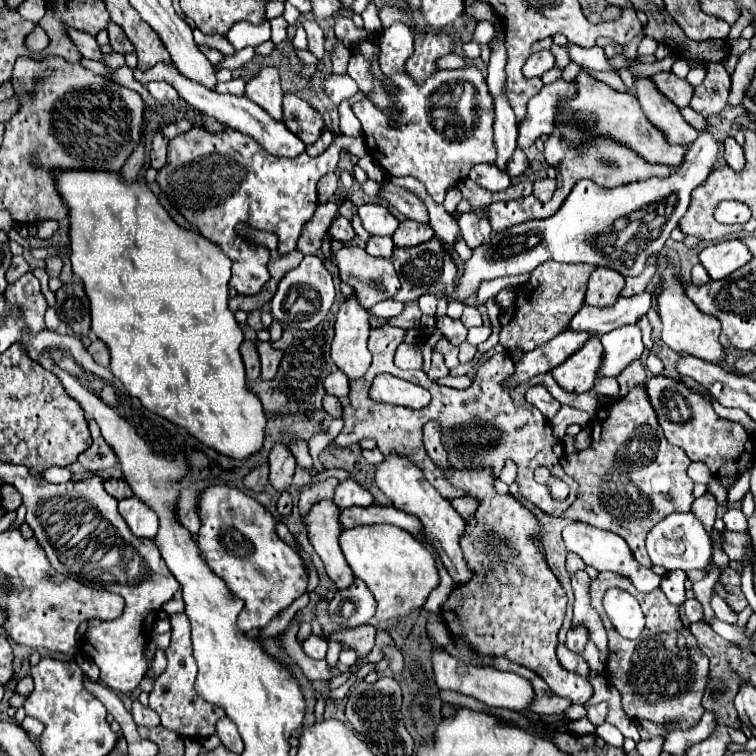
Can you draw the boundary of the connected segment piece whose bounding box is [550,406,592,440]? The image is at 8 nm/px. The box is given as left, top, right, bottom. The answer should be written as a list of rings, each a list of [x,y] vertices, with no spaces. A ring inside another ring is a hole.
[[[562,406],[560,412],[556,414],[556,418],[550,424],[552,424],[554,434],[562,440],[564,434],[566,434],[566,428],[570,424],[578,424],[582,428],[590,428],[592,426],[592,416],[586,414],[586,412],[582,412],[582,410],[576,410],[572,406]]]

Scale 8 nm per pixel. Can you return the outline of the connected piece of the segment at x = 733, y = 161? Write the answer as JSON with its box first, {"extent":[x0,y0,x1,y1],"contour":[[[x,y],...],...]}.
{"extent":[724,136,744,172],"contour":[[[730,136],[724,138],[724,158],[726,158],[726,164],[734,168],[734,172],[738,172],[740,168],[744,168],[744,150]]]}

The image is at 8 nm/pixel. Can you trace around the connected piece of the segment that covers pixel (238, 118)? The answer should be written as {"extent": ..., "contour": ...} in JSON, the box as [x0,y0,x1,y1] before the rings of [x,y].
{"extent":[133,62,306,158],"contour":[[[168,62],[168,64],[156,64],[156,68],[152,68],[152,70],[148,70],[148,72],[138,72],[136,68],[133,69],[133,74],[134,78],[140,80],[142,84],[146,84],[146,82],[150,82],[150,80],[164,80],[164,82],[172,84],[174,90],[180,94],[180,98],[182,98],[184,102],[188,102],[188,104],[194,106],[196,110],[200,110],[200,112],[204,112],[204,114],[208,114],[208,116],[212,116],[212,118],[228,124],[228,126],[234,128],[234,130],[252,136],[256,142],[260,142],[260,144],[262,144],[268,152],[272,152],[274,156],[294,158],[294,156],[300,156],[300,154],[306,150],[306,146],[304,146],[304,142],[302,142],[300,138],[296,138],[282,122],[276,122],[274,118],[270,118],[258,104],[250,102],[250,100],[244,98],[244,96],[218,94],[218,92],[212,92],[212,90],[208,90],[208,88],[204,88],[204,86],[198,86],[196,82],[188,80],[186,76],[182,76],[172,62]]]}

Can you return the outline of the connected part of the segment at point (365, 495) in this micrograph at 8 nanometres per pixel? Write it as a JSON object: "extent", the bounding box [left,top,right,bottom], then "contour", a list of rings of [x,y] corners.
{"extent":[334,478,374,508],"contour":[[[346,478],[342,480],[338,486],[336,486],[336,492],[334,492],[334,504],[338,508],[348,508],[348,506],[370,506],[374,500],[372,500],[372,494],[368,490],[364,490],[360,484],[356,484],[352,478]]]}

